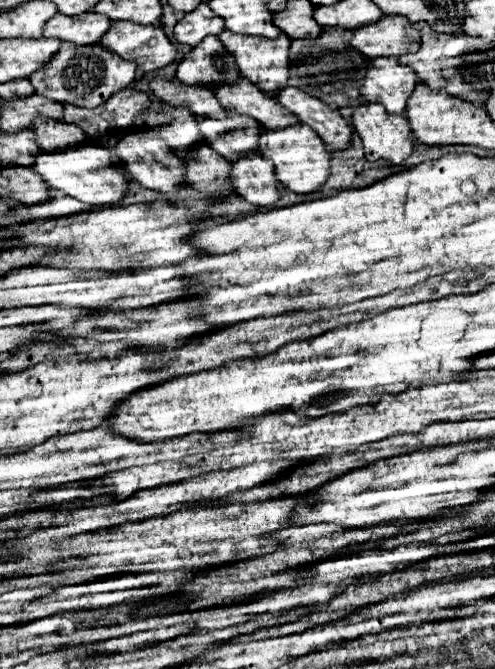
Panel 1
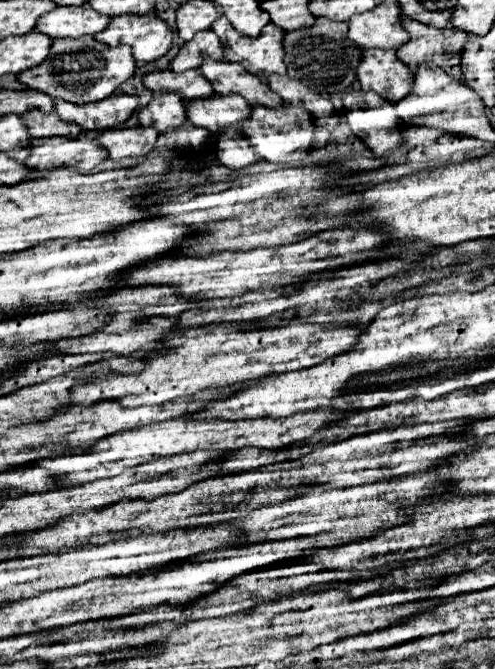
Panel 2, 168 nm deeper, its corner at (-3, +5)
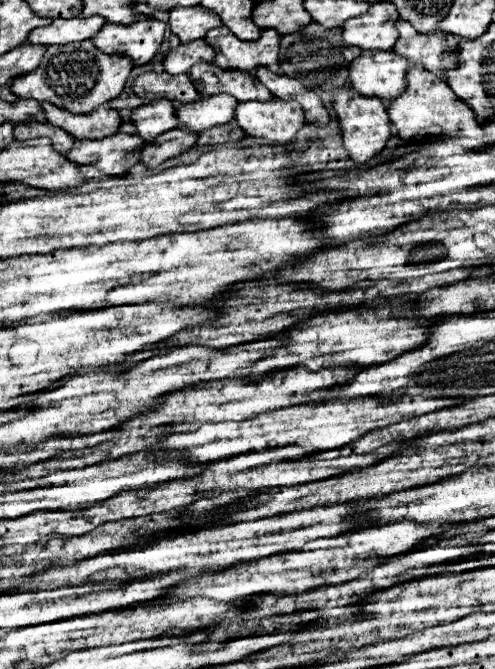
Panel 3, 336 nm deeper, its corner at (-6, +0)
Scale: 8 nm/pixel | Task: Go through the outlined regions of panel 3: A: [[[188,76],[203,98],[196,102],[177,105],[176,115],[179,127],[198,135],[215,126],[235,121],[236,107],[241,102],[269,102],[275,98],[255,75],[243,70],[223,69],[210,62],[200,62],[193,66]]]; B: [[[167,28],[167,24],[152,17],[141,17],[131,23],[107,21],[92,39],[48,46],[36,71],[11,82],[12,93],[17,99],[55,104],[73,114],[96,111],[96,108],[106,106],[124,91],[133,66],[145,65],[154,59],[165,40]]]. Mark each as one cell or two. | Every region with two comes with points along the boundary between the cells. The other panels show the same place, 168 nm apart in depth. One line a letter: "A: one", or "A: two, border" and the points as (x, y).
A: two, border (203, 97), (224, 92), (232, 95), (239, 102)
B: two, border (92, 39), (92, 42), (102, 51), (109, 54), (126, 55), (134, 65)

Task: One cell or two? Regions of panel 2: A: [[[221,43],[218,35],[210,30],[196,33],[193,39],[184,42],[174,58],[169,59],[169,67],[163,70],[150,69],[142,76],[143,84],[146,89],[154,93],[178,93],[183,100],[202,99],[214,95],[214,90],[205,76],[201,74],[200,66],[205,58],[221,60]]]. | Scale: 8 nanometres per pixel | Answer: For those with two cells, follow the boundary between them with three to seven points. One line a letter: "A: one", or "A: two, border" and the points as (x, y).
A: two, border (169, 67), (174, 72), (198, 69)

